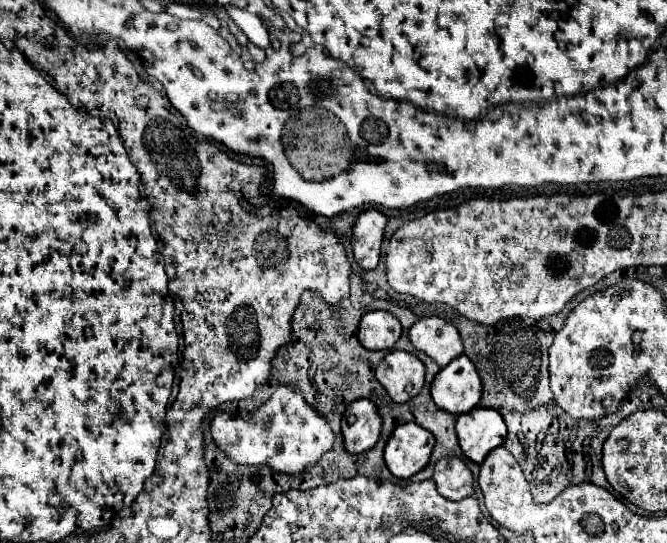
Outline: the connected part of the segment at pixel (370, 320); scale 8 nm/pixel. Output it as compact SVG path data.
M383 310L367 312L359 324L359 342L367 350L391 350L401 336L401 322Z

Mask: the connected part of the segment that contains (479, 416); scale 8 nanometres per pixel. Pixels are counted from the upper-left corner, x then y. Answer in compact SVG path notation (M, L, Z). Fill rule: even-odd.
M481 406L467 414L459 414L455 428L463 454L477 464L481 464L493 448L501 446L507 436L507 426L501 414Z

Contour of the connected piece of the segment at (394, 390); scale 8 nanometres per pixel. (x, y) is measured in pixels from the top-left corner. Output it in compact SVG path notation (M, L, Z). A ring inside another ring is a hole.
M389 352L389 354L381 360L381 364L377 366L375 376L377 376L377 380L385 386L387 394L393 398L393 402L407 402L407 400L411 400L413 396L417 396L419 390L423 388L423 384L425 384L425 366L423 366L423 362L421 362L415 354L411 354L411 352ZM407 384L413 386L411 392L407 392Z

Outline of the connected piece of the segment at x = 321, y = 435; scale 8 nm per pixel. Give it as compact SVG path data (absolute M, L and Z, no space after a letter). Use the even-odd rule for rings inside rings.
M281 382L273 396L255 410L239 410L235 414L217 412L211 420L211 436L215 446L235 464L269 466L283 474L303 474L311 464L319 462L335 442L335 432L323 414L303 398L297 386L285 382Z

